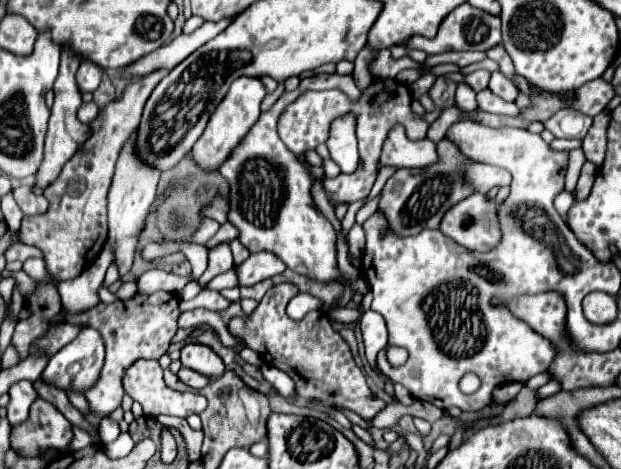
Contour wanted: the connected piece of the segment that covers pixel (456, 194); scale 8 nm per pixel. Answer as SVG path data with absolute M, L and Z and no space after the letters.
M448 137L436 143L438 163L430 165L422 171L418 169L398 169L392 179L386 181L382 189L380 207L390 223L390 227L400 235L416 235L422 229L436 229L444 217L444 213L454 207L458 201L472 195L466 191L466 183L462 185L462 167L470 167L470 163L478 163L470 157L464 157L460 147L452 143Z

